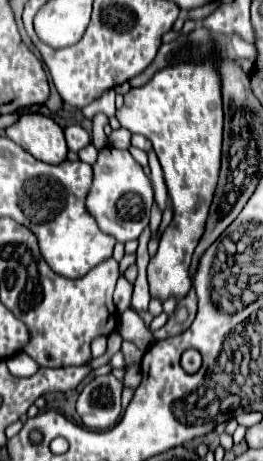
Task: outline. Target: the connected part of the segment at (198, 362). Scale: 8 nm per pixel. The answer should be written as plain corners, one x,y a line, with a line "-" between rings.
195,349
185,351
181,356
181,366
187,373
197,373
202,365
202,356

